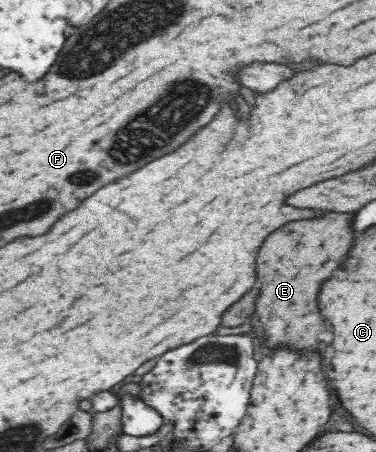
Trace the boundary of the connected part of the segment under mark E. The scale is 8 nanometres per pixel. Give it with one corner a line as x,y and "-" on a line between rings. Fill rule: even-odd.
325,212
319,218
291,222
273,232
259,250
259,282
261,296
257,300
257,312
267,336
260,342
263,348
291,344
297,348
309,348
325,332
325,320
319,310
319,290
335,270
343,268
345,258
353,246
355,214

